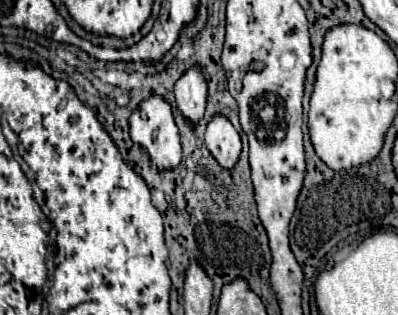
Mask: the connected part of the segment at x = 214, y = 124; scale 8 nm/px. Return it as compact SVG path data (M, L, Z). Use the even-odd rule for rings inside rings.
M215 116L207 124L205 146L211 152L211 156L219 162L219 166L225 170L231 170L239 162L239 154L241 154L239 132L223 116Z

